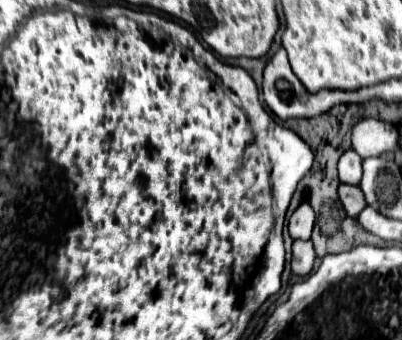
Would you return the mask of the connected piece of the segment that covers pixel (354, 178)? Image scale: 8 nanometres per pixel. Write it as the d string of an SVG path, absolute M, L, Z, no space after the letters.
M347 150L339 158L339 180L343 184L359 184L361 182L361 156L355 150Z

